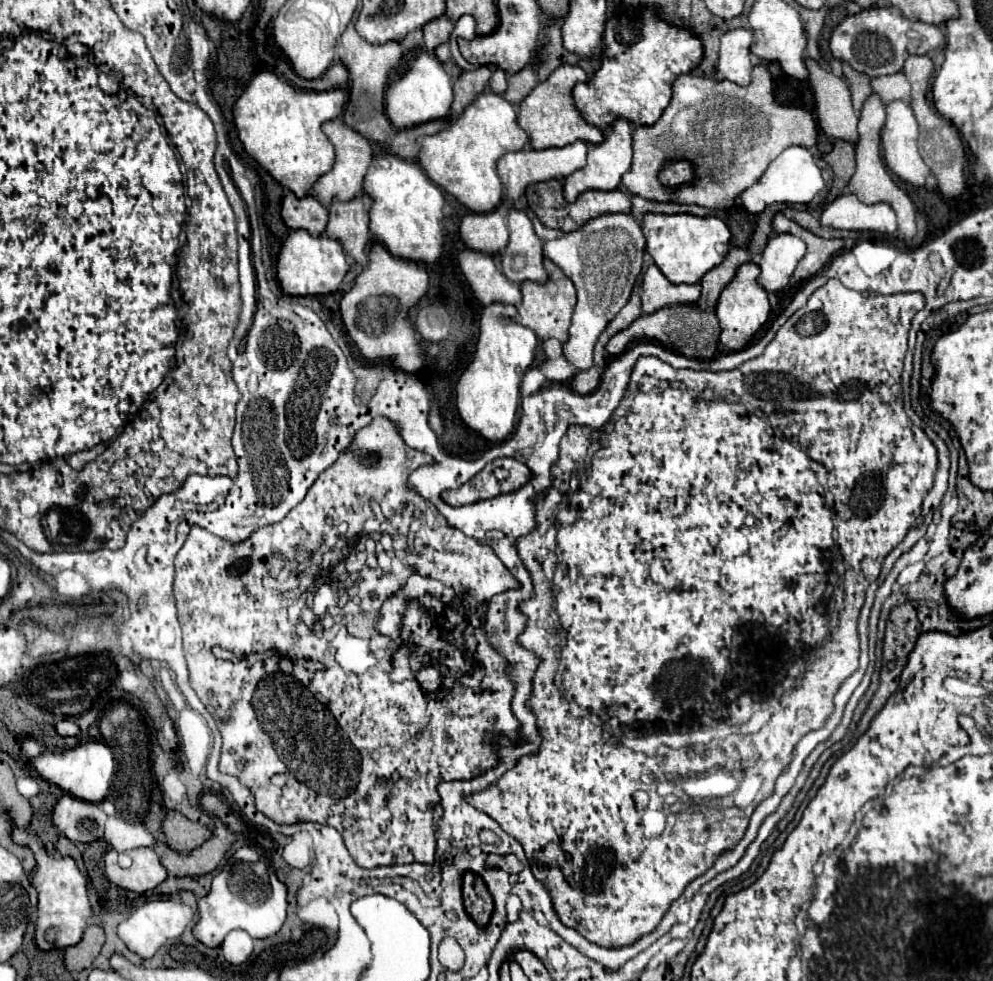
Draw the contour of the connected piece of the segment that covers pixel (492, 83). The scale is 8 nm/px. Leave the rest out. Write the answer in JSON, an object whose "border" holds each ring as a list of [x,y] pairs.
{"border":[[[495,69],[491,79],[489,79],[489,87],[495,91],[495,93],[503,93],[507,89],[507,73],[503,69]]]}

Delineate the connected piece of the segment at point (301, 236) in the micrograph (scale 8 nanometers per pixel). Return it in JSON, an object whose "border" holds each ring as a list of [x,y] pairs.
{"border":[[[303,229],[291,231],[279,251],[277,257],[277,281],[285,295],[327,295],[335,293],[349,269],[341,243],[337,239],[329,239],[327,235],[313,237]]]}

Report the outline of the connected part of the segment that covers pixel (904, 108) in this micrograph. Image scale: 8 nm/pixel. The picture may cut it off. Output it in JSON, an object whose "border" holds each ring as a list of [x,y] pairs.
{"border":[[[895,101],[895,103],[887,105],[887,123],[885,123],[883,133],[881,133],[881,143],[883,143],[885,163],[891,169],[891,173],[895,173],[901,181],[911,183],[915,187],[925,185],[925,177],[931,171],[923,163],[919,149],[917,149],[917,121],[915,121],[913,109],[909,105],[905,105],[903,101]]]}

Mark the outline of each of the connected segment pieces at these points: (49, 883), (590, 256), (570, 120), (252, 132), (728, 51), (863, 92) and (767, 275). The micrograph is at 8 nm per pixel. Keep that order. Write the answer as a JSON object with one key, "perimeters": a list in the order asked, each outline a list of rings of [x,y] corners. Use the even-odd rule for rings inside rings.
{"perimeters":[[[[43,843],[31,845],[31,851],[37,861],[33,887],[39,891],[39,905],[37,905],[37,931],[35,941],[41,949],[65,949],[81,941],[83,931],[87,927],[87,919],[91,917],[91,903],[87,893],[87,879],[75,865],[71,857],[55,859],[47,853]]],[[[607,213],[589,219],[581,229],[565,233],[559,239],[543,245],[543,255],[549,257],[575,285],[577,305],[569,327],[567,361],[579,371],[593,365],[593,347],[607,323],[627,303],[633,283],[641,273],[645,237],[641,225],[631,213]]],[[[559,65],[545,81],[541,81],[541,83],[521,101],[521,105],[519,105],[519,125],[521,125],[521,129],[525,129],[525,133],[529,135],[529,145],[531,145],[533,149],[565,147],[567,143],[573,143],[575,139],[583,139],[583,141],[587,141],[587,143],[601,143],[601,141],[603,141],[603,133],[601,133],[597,127],[589,125],[589,123],[581,117],[581,113],[579,113],[577,107],[575,107],[573,95],[571,95],[575,83],[581,83],[581,81],[587,81],[587,79],[589,79],[589,77],[587,77],[587,73],[585,73],[581,67],[577,67],[577,65]]],[[[257,73],[233,107],[235,125],[245,151],[267,169],[281,185],[303,197],[319,175],[327,173],[335,163],[335,149],[323,135],[321,123],[343,113],[345,93],[331,91],[297,91],[275,73]]],[[[733,29],[721,37],[721,51],[717,61],[717,79],[749,85],[751,81],[751,47],[753,33],[749,29]]],[[[843,63],[843,75],[849,83],[849,89],[851,89],[851,99],[853,99],[853,109],[859,113],[867,95],[871,95],[871,87],[869,87],[869,77],[851,69],[847,63]]],[[[791,233],[771,235],[761,253],[759,285],[769,293],[779,293],[789,285],[789,279],[805,255],[805,243]]]]}

